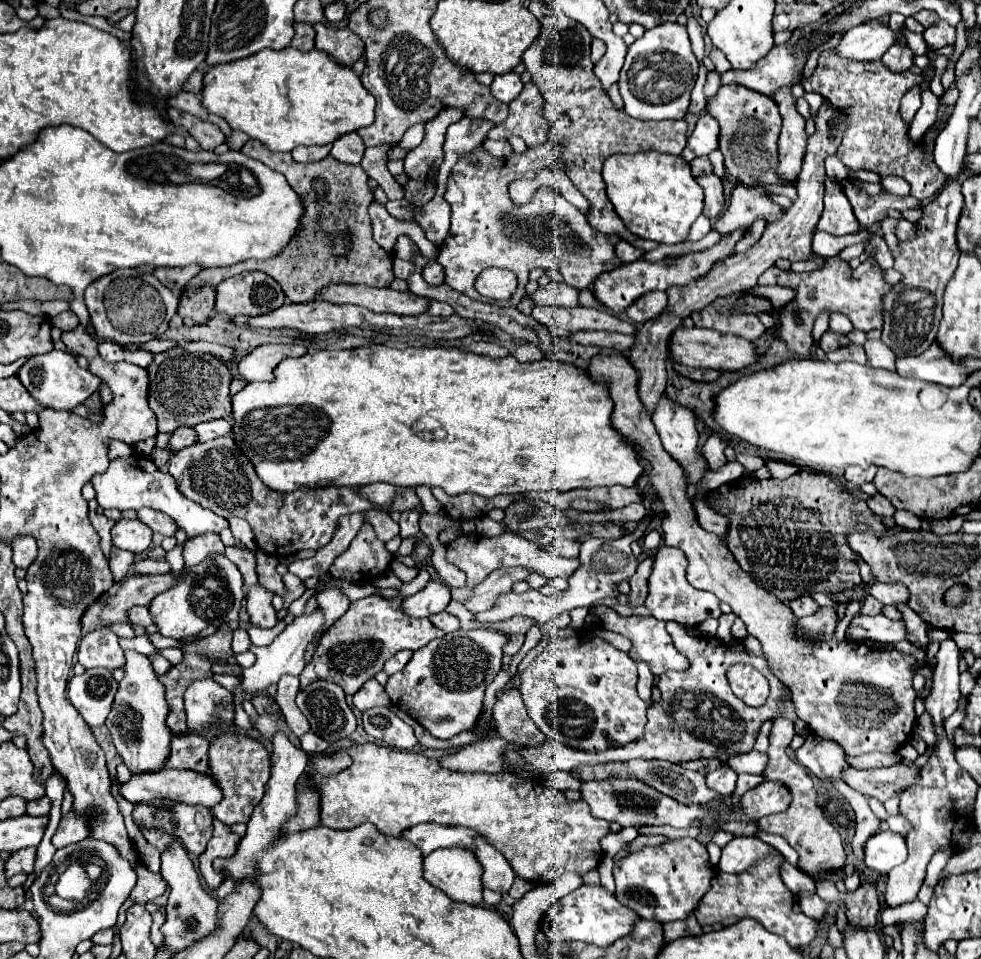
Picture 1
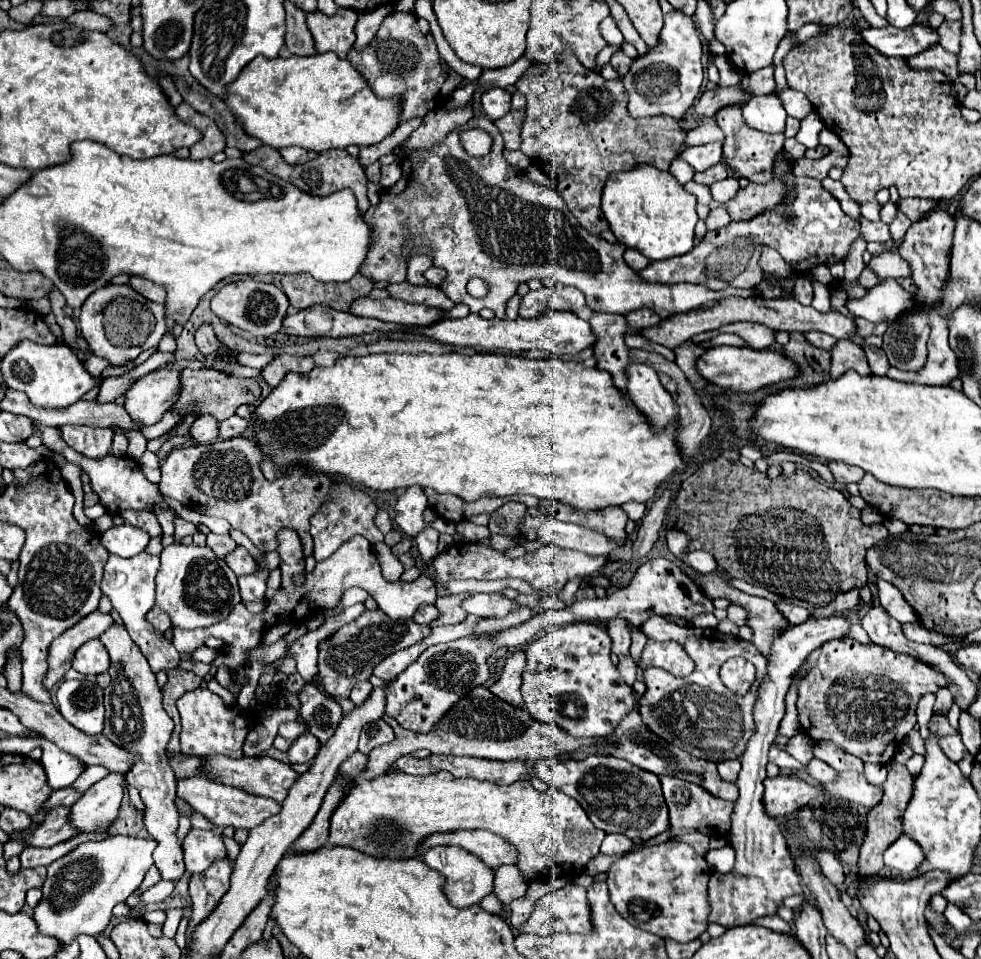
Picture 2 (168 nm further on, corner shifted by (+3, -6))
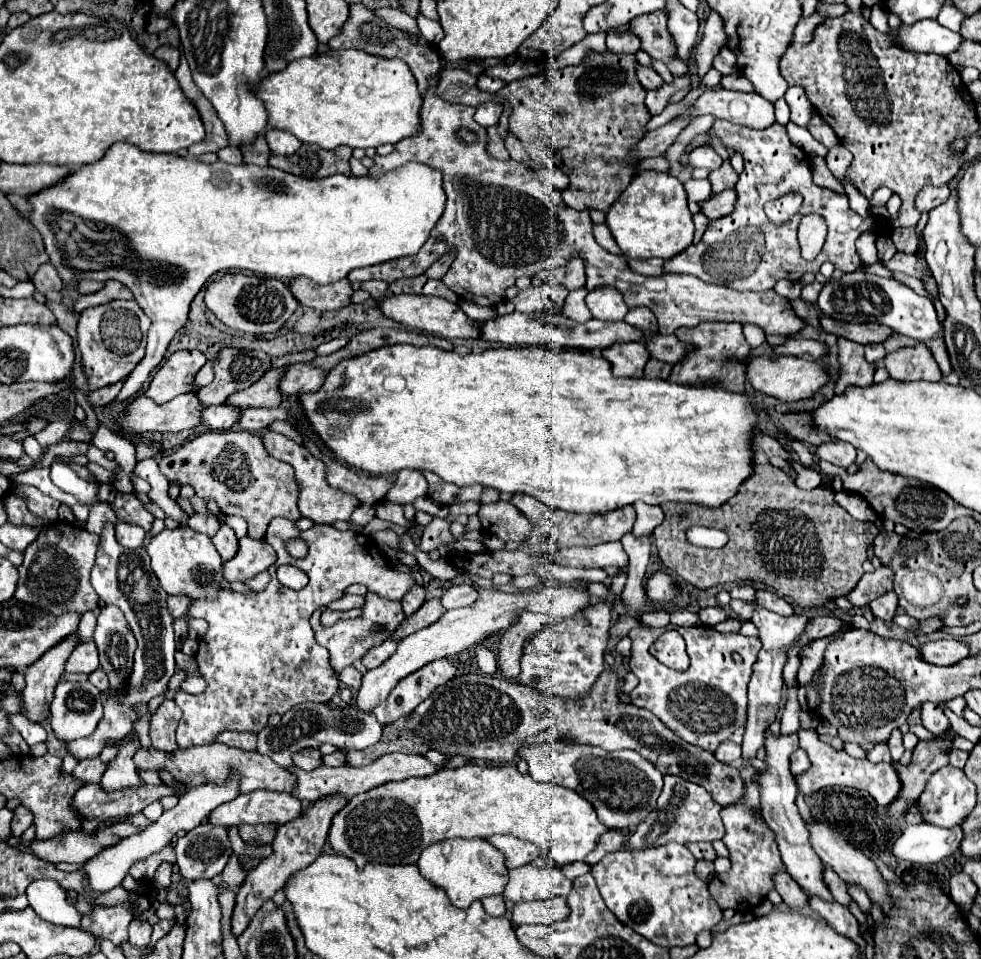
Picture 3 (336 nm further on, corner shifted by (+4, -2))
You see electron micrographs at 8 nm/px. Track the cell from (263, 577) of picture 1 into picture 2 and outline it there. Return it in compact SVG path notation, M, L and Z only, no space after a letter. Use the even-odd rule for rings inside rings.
M237 547L237 551L233 551L233 555L229 555L229 559L225 559L225 561L227 561L227 565L233 569L233 573L237 577L241 577L241 575L255 575L257 573L255 559L243 547Z

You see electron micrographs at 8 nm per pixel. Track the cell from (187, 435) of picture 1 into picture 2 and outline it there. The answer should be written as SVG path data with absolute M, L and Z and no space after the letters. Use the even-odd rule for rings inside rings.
M197 417L189 427L187 437L195 443L211 443L217 441L217 419L213 417Z

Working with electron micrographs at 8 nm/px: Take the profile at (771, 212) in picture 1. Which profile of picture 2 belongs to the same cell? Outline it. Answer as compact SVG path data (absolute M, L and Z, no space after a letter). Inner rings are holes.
M719 205L719 207L715 207L715 209L711 209L711 213L709 213L709 217L707 217L707 229L709 231L713 231L713 229L719 229L719 227L725 227L725 225L729 225L733 219L731 219L731 215L729 215L729 211L727 211L727 207L723 207L723 205Z

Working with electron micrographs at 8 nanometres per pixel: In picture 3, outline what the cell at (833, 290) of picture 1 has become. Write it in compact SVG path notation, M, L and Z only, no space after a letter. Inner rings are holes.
M896 227L894 231L898 231L898 251L900 253L916 253L922 233L916 231L916 227Z

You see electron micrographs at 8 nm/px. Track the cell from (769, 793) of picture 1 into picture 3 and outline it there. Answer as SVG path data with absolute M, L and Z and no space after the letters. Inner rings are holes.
M798 731L798 739L800 747L807 752L810 758L810 769L796 777L798 789L804 795L816 793L822 787L838 785L838 787L854 787L854 789L868 791L876 799L876 803L884 805L884 807L888 807L898 797L898 793L902 789L902 781L892 763L872 763L868 759L850 757L846 751L838 751L838 749L830 747L828 743L822 743L818 739L816 731Z

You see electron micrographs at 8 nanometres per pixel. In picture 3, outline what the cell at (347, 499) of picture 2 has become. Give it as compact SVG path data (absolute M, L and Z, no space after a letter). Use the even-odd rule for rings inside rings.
M268 429L264 431L262 435L262 443L268 451L268 455L272 455L274 459L280 459L288 465L292 465L294 469L294 477L296 477L296 483L300 487L300 493L298 493L298 509L304 517L312 519L314 523L334 523L334 521L350 521L350 515L352 511L358 507L356 499L352 499L350 495L344 495L340 491L336 491L334 487L328 487L326 479L324 479L324 465L310 455L310 451L302 445L296 445L292 439L284 437L282 433L274 431L274 429Z

